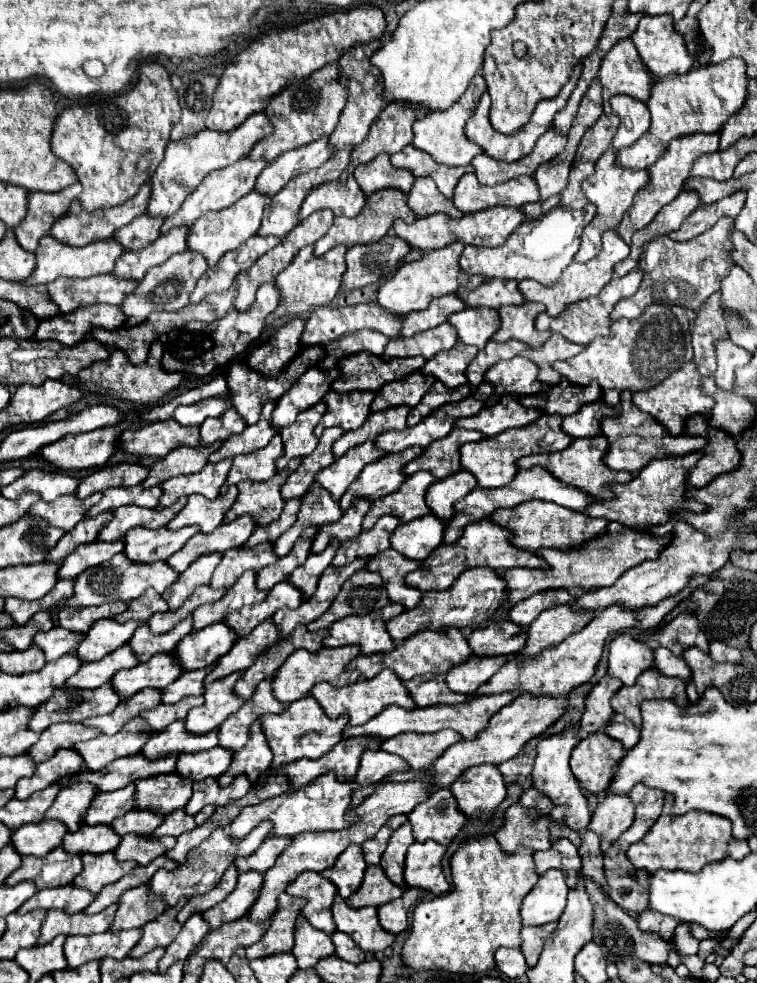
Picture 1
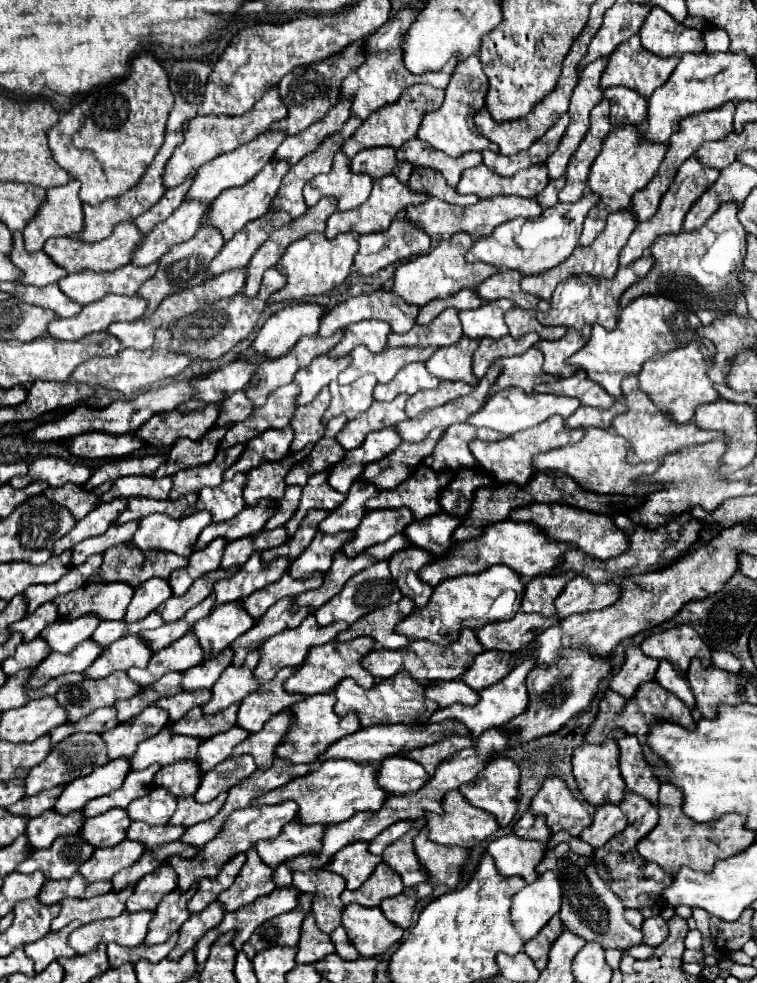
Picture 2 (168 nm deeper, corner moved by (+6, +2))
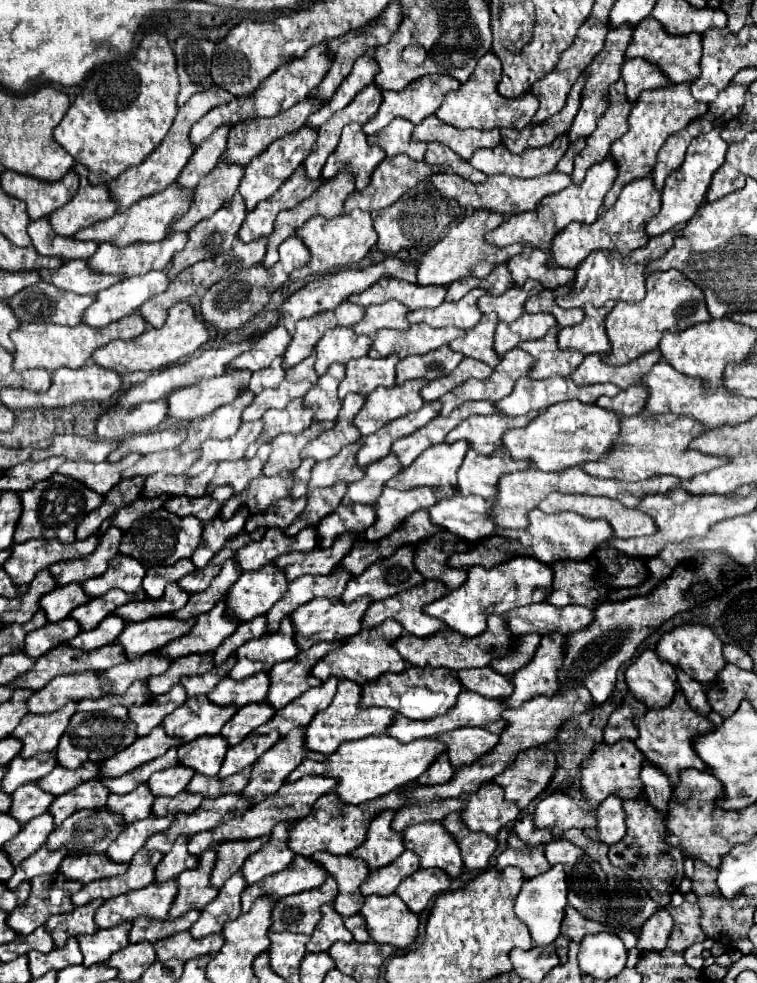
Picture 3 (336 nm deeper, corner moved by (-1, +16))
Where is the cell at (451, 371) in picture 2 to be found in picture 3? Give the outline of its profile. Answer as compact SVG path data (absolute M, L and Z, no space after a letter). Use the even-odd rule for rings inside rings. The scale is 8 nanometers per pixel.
M483 314L481 322L467 330L467 334L459 340L453 340L449 346L455 352L461 352L469 358L479 358L485 364L491 364L493 368L501 362L501 358L497 356L495 348L493 348L493 338L495 338L495 326L497 326L497 314Z

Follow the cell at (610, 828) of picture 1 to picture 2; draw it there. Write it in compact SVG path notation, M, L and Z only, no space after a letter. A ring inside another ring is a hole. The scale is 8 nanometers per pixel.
M606 802L606 804L598 806L592 824L582 830L580 838L584 842L588 842L592 848L600 848L612 836L616 836L620 830L624 830L626 824L628 824L628 820L626 820L624 812L616 804Z

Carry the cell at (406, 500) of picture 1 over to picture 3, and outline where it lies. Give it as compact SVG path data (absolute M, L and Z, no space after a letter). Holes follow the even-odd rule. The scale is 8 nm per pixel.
M467 440L431 446L407 467L407 472L399 473L399 476L393 477L386 486L403 491L416 487L429 487L441 498L445 496L449 498L457 492L457 470L469 446L471 444Z

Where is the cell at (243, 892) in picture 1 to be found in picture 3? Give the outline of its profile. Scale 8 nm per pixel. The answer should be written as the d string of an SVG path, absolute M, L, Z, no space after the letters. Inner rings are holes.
M283 822L277 824L271 832L271 840L259 850L255 852L255 856L249 856L241 868L247 884L255 884L259 880L263 880L269 874L281 872L283 868L287 868L291 864L291 860L295 858L295 852L289 850L289 830L293 828L293 824Z

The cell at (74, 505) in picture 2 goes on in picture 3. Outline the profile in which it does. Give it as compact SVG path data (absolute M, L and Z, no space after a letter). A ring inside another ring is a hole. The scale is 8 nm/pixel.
M67 460L59 466L59 472L81 480L83 484L87 484L87 488L91 488L103 496L121 480L121 466L111 464L111 462L95 464L95 462L71 462L71 460Z

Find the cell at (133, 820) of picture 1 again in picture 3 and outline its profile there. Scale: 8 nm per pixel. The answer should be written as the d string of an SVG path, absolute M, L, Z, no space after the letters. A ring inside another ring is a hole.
M177 764L175 768L155 772L155 776L151 776L147 784L155 796L177 796L187 788L187 782L191 780L193 774L195 772L191 772L191 768Z

